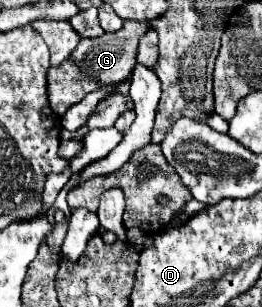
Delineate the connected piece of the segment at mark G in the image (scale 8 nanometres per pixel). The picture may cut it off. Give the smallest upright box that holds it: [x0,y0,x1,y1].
[47,21,151,115]

